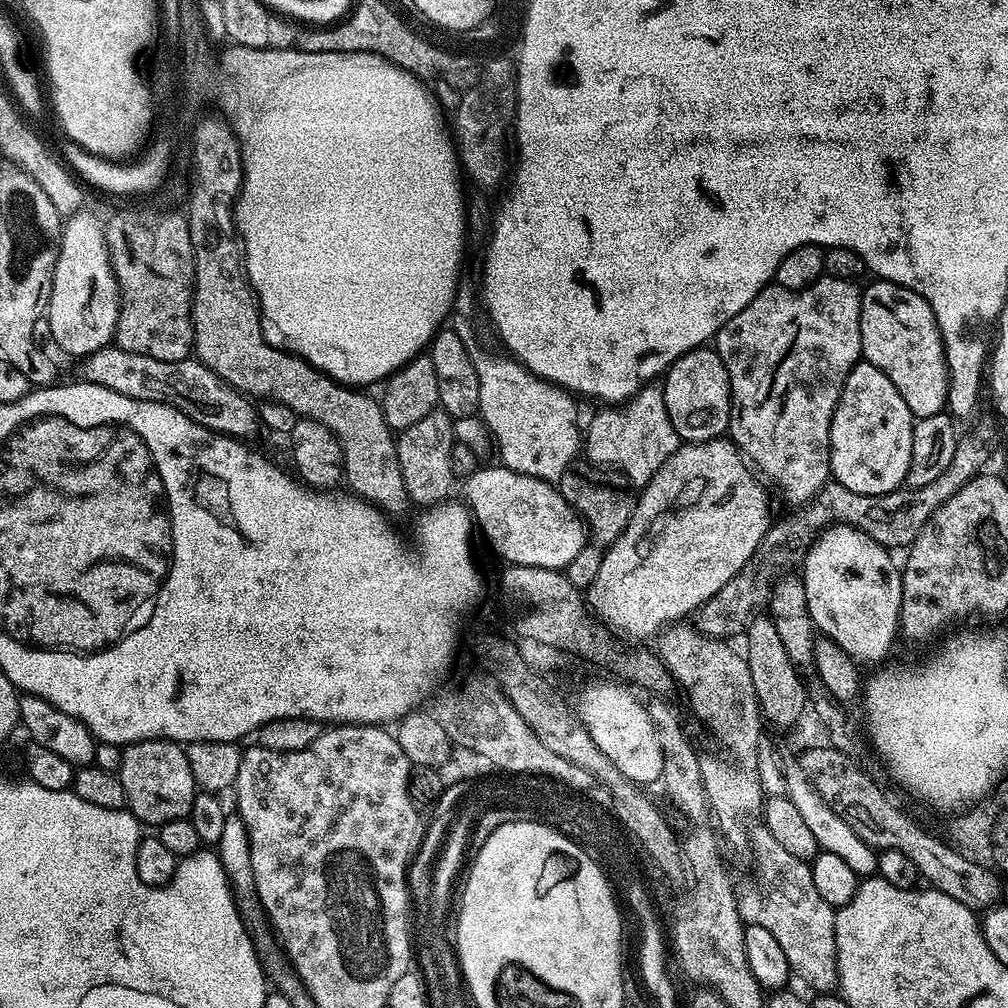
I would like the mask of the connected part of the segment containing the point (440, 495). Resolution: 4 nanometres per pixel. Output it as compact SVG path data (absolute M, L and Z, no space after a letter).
M443 410L426 414L422 422L414 422L414 426L403 429L396 436L396 453L398 466L402 470L402 482L408 491L409 501L413 505L437 506L445 503L452 492L452 467L450 466L450 450L454 443L452 435L453 419Z

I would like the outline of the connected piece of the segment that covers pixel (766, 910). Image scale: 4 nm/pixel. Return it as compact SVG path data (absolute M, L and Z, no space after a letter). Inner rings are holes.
M762 826L754 832L754 844L755 840L760 880L764 883L764 904L760 900L750 901L748 909L747 906L743 909L743 919L748 924L766 926L766 930L774 934L778 946L782 946L782 954L786 954L789 969L795 975L797 972L813 988L813 993L835 993L840 983L834 934L836 909L830 907L822 894L818 894L809 861L794 858L794 854L778 846L778 842L774 842L774 834Z

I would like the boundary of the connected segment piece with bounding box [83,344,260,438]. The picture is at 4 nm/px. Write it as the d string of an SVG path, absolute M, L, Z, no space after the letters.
M111 344L99 348L83 361L85 381L106 386L116 393L140 401L162 401L187 414L196 424L219 435L246 438L259 427L258 412L253 401L218 378L209 367L195 357L176 363L162 362L144 354L135 354Z

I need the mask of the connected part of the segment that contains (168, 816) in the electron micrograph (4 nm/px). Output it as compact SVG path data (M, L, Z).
M139 740L122 748L119 778L126 790L126 808L141 825L159 826L183 820L194 806L198 785L190 770L187 751L175 740Z

